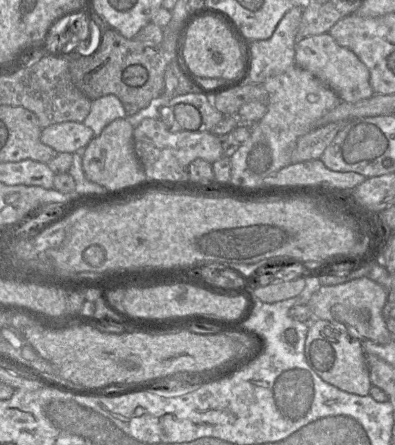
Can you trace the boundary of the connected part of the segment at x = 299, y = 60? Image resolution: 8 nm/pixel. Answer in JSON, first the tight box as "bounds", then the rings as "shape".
{"bounds":[295,33,372,103],"shape":[[[329,33],[298,38],[295,45],[295,65],[316,76],[339,97],[341,102],[355,103],[372,97],[367,66],[351,50],[340,46]]]}

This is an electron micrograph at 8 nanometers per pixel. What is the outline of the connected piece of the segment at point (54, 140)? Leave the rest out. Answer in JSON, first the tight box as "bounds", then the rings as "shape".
{"bounds":[40,122,94,154],"shape":[[[62,122],[50,125],[41,131],[40,140],[43,144],[54,149],[58,154],[62,152],[75,153],[94,138],[90,127],[81,122]]]}

